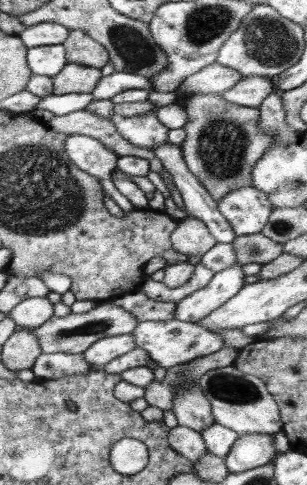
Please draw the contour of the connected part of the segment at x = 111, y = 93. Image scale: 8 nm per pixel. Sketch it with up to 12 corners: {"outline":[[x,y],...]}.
{"outline":[[114,71],[101,76],[92,94],[95,100],[111,100],[128,89],[150,93],[150,79]]}

